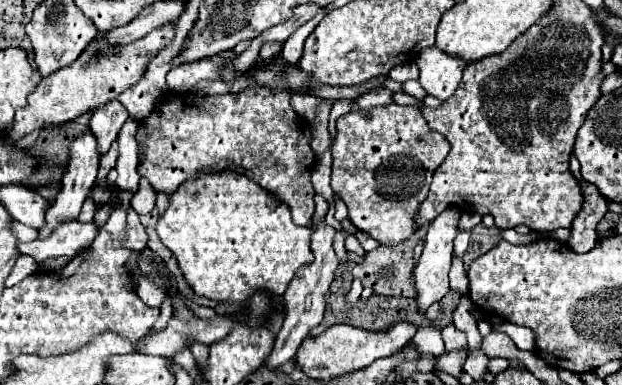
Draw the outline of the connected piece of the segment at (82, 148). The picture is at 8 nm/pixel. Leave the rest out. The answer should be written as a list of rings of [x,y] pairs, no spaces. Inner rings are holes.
[[[84,133],[80,137],[76,137],[70,145],[70,161],[68,161],[68,173],[62,179],[62,187],[60,193],[54,201],[54,205],[46,211],[46,225],[42,229],[38,229],[38,239],[46,239],[50,237],[50,233],[54,231],[54,227],[70,223],[74,219],[78,219],[80,209],[84,199],[88,197],[94,181],[96,181],[96,173],[98,173],[98,161],[100,161],[100,153],[96,149],[96,137],[92,133]]]

